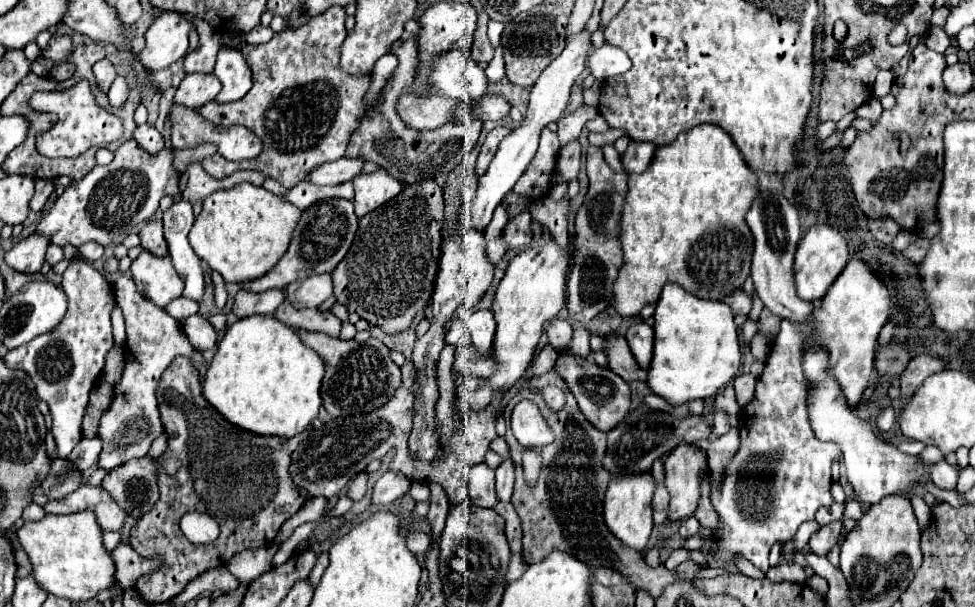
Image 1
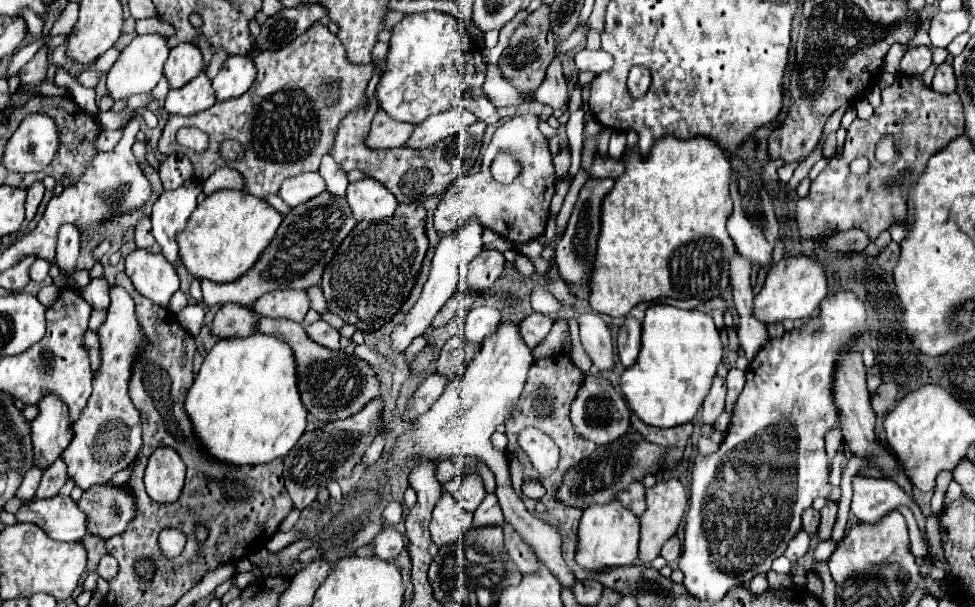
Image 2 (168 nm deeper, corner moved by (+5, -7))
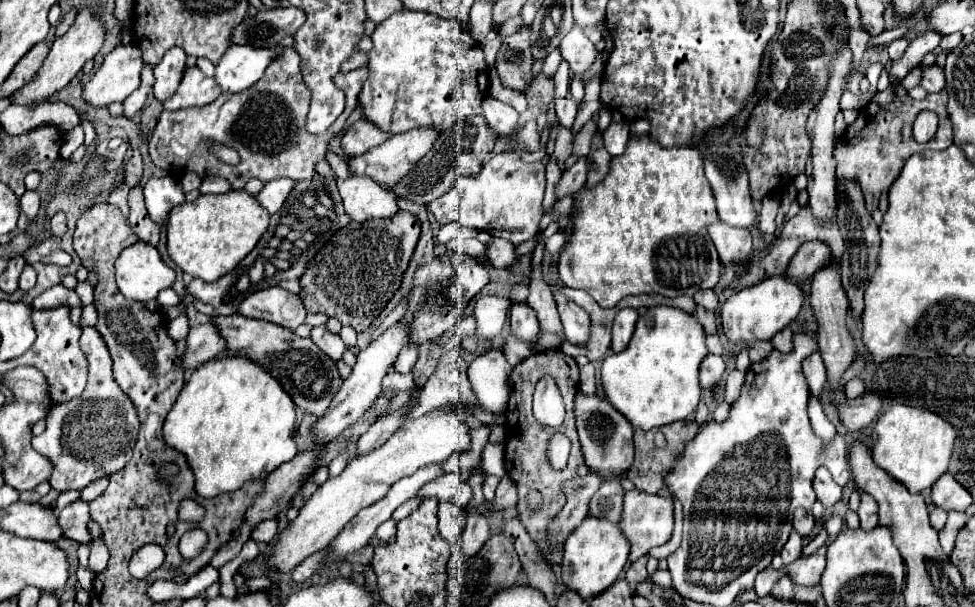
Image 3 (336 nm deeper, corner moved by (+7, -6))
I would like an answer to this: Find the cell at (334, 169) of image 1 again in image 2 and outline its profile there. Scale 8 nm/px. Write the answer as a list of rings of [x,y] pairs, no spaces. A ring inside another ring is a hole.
[[[315,171],[315,173],[301,173],[297,177],[289,177],[283,181],[279,197],[289,203],[291,207],[301,205],[317,195],[321,195],[325,191],[325,181],[323,177]]]

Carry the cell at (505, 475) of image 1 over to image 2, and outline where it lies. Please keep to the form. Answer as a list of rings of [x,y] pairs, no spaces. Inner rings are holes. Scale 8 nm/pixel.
[[[489,493],[485,501],[477,507],[477,513],[473,513],[473,525],[501,525],[501,523],[505,523],[505,519],[499,499],[495,493]]]

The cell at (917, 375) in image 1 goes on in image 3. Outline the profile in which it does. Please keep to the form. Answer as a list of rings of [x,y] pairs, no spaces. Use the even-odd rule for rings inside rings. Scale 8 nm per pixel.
[[[865,394],[855,400],[847,400],[835,408],[841,426],[847,430],[861,430],[863,426],[871,424],[881,408],[881,398],[877,394]]]

